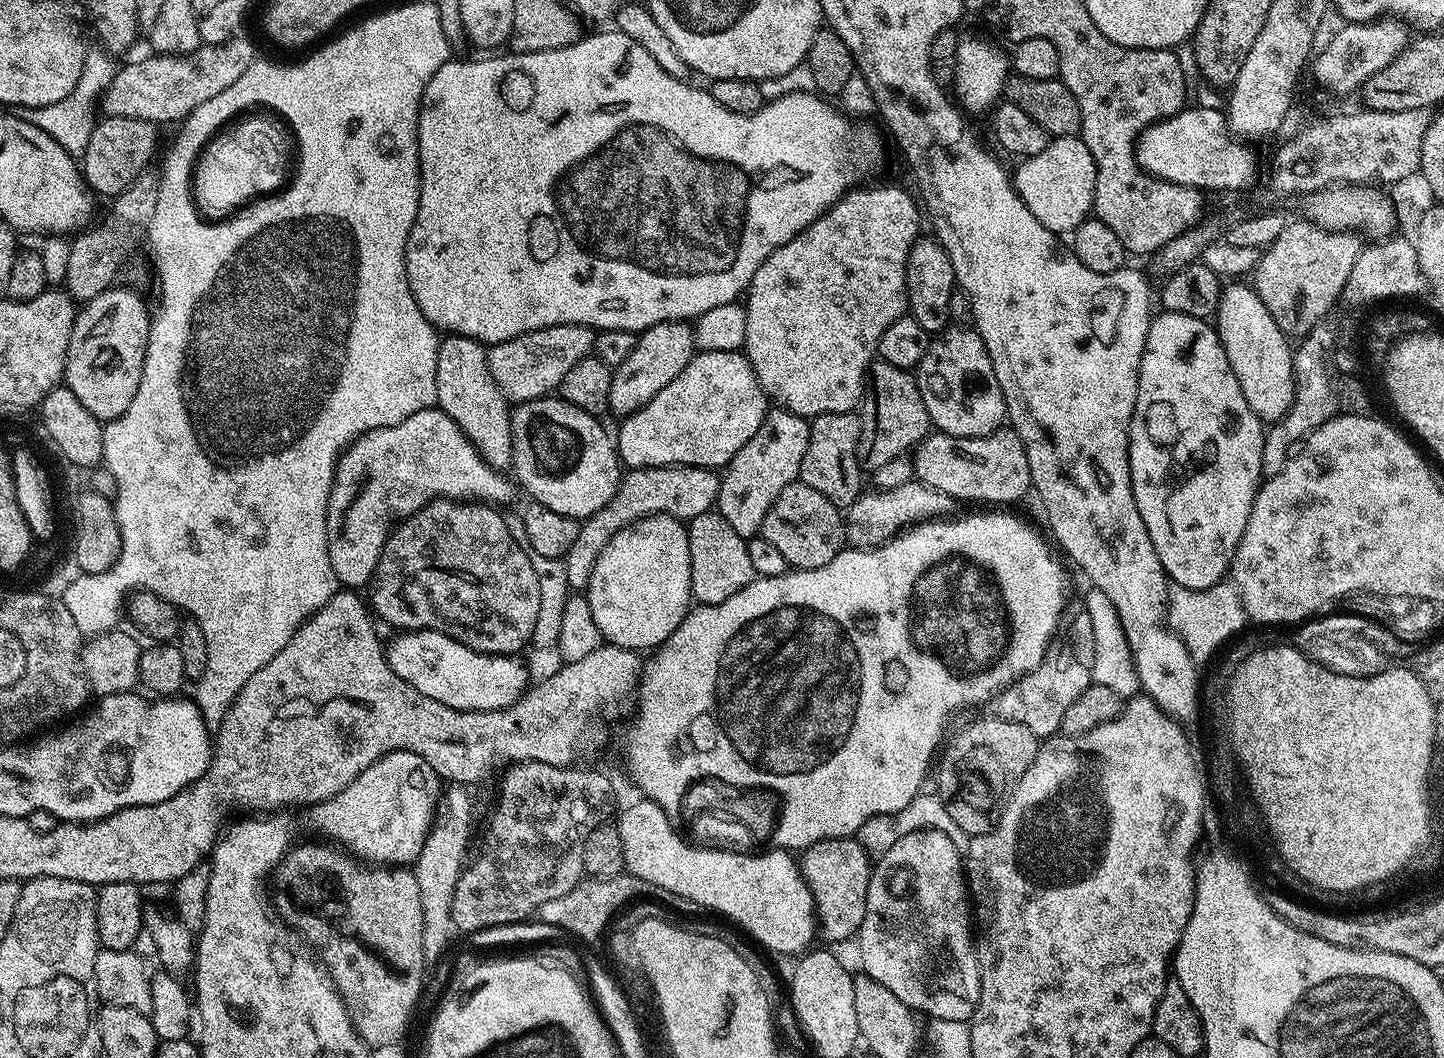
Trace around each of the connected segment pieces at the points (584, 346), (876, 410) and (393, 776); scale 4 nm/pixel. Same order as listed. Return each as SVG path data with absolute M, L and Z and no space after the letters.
M559 324L498 342L488 348L488 365L494 382L513 405L541 400L559 389L562 378L582 358L593 355L596 332L585 324Z
M879 358L873 359L872 365L868 367L866 391L859 417L858 458L864 470L873 470L891 459L911 453L930 432L926 402L922 402L915 375L909 369L890 366Z
M392 752L358 774L342 794L317 803L311 809L312 824L324 835L321 837L343 846L361 861L408 866L420 857L441 795L442 781L422 757L413 752Z

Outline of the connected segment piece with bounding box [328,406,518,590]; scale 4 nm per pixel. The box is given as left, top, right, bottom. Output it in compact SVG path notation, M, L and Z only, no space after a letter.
M438 406L418 410L402 422L385 428L375 428L362 434L340 453L328 503L328 549L330 564L334 566L337 581L345 589L360 590L371 581L380 561L388 536L401 520L422 510L432 500L462 500L489 506L508 504L518 488L499 468L489 466L478 454L466 434Z

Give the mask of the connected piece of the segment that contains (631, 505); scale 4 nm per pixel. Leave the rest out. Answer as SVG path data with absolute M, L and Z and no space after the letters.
M679 464L669 468L633 468L623 473L618 490L598 514L587 516L580 524L574 546L564 555L566 580L572 590L587 589L598 554L606 550L606 542L618 530L628 528L648 516L672 516L675 520L687 522L698 518L698 514L713 511L720 489L719 471L710 468L681 468Z

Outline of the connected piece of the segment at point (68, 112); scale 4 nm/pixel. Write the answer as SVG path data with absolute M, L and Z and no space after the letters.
M89 51L85 55L82 78L78 78L78 86L74 86L74 90L70 90L70 94L66 94L62 102L54 102L41 108L22 108L18 112L20 119L50 134L50 138L54 138L54 142L58 142L58 146L62 146L62 150L66 150L74 158L83 157L86 142L90 142L90 134L98 123L98 105L118 71L118 64L111 60L113 57L107 51L99 51Z

